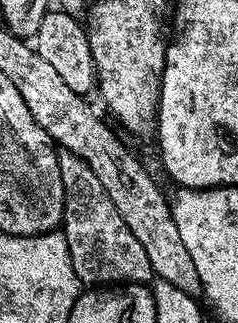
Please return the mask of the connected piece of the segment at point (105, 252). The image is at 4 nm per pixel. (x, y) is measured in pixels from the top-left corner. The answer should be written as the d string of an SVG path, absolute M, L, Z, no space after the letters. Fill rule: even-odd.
M59 152L61 186L65 190L65 210L61 231L69 246L71 271L87 286L147 284L153 273L145 249L125 226L125 218L117 214L117 206L105 194L101 178L89 170L87 163L71 152Z

